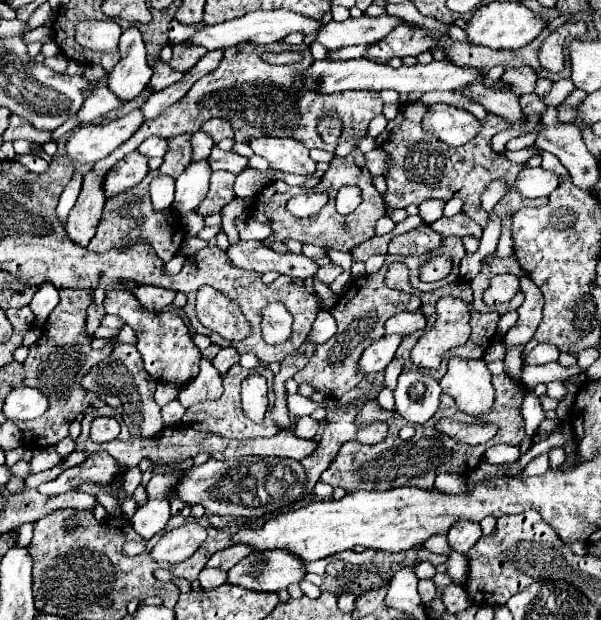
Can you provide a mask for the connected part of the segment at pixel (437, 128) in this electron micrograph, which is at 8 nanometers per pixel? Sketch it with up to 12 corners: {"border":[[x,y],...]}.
{"border":[[437,103],[423,129],[459,147],[479,133],[479,119]]}

